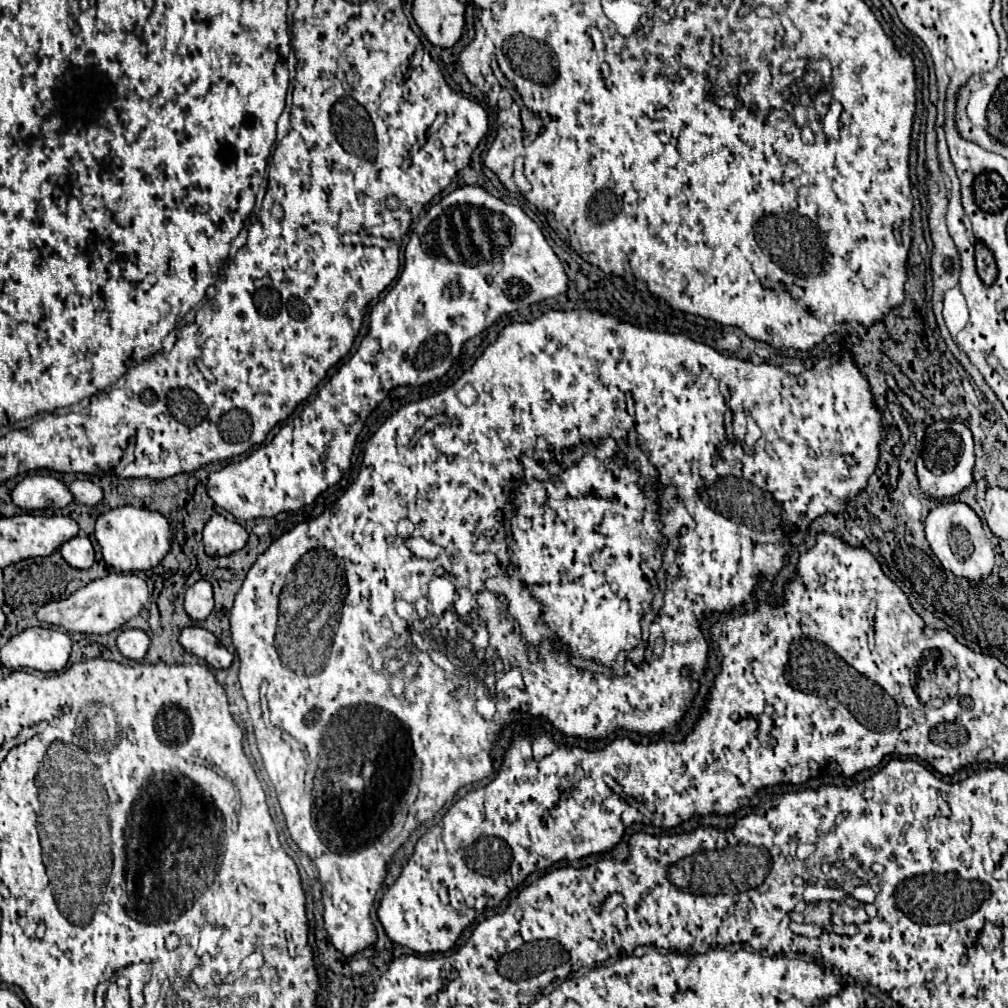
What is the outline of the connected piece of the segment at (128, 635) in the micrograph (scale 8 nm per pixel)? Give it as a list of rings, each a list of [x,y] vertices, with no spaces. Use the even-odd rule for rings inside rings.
[[[126,629],[118,635],[118,649],[128,659],[142,659],[146,655],[146,649],[150,645],[150,637],[142,629]]]

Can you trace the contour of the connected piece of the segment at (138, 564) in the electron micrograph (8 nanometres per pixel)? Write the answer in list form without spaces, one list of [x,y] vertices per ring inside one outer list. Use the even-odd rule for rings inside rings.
[[[116,507],[96,519],[96,539],[102,547],[104,561],[120,573],[138,573],[156,567],[172,549],[172,527],[168,519],[144,507]]]

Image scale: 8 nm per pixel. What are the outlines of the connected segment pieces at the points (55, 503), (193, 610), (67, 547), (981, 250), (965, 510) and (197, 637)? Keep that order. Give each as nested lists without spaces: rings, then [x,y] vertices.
[[[28,475],[12,491],[12,501],[24,511],[62,509],[74,501],[70,489],[52,475]]]
[[[200,579],[192,587],[188,587],[186,599],[184,599],[184,607],[186,607],[186,613],[194,621],[206,619],[210,615],[210,611],[214,609],[214,591],[212,591],[212,585],[206,579]]]
[[[76,535],[60,547],[64,561],[76,569],[88,569],[94,563],[94,549],[86,535]]]
[[[976,245],[976,269],[978,269],[978,277],[984,285],[992,285],[996,281],[996,263],[992,253],[984,247],[984,245]]]
[[[956,501],[948,505],[938,505],[934,511],[928,513],[924,523],[926,523],[926,539],[946,571],[954,573],[956,577],[964,577],[968,581],[980,581],[992,573],[994,549],[982,529],[978,515],[966,503]]]
[[[184,627],[180,633],[180,643],[186,651],[200,659],[206,659],[206,663],[216,669],[228,669],[232,663],[232,653],[216,639],[214,633],[204,627]]]

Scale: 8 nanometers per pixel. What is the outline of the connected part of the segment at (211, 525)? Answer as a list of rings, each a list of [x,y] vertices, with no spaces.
[[[222,515],[210,517],[210,521],[204,527],[204,549],[210,557],[220,557],[220,555],[230,555],[234,551],[240,551],[248,541],[246,529],[230,521]]]

